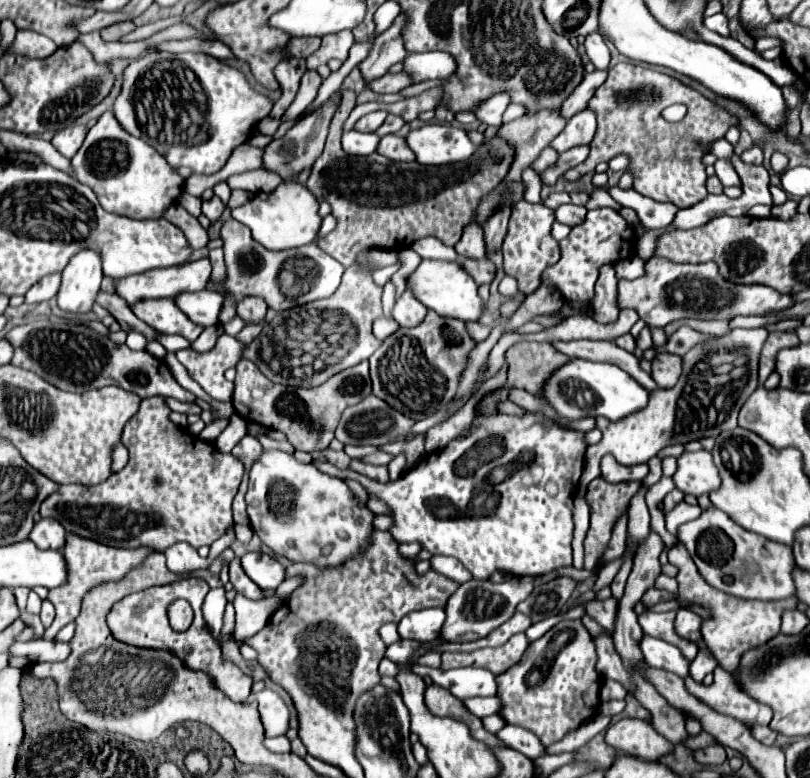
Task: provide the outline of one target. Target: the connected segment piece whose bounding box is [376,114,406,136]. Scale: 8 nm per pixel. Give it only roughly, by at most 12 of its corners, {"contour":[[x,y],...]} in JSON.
{"contour":[[388,114],[386,122],[376,130],[378,136],[398,132],[406,122]]}

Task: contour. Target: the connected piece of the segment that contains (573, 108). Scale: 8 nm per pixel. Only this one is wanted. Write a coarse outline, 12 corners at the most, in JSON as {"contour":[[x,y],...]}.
{"contour":[[604,70],[586,74],[576,92],[562,104],[562,118],[582,112],[596,88],[606,80]]}

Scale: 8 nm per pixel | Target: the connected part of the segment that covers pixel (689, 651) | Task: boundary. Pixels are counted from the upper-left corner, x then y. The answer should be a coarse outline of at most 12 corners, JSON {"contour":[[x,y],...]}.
{"contour":[[652,612],[638,616],[646,636],[678,646],[694,660],[698,646],[674,632],[676,612]]}

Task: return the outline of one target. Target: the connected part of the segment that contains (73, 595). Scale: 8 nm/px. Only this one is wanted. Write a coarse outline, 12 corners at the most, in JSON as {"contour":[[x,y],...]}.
{"contour":[[66,536],[66,588],[44,640],[80,614],[82,598],[144,564],[154,548],[110,548]]}

